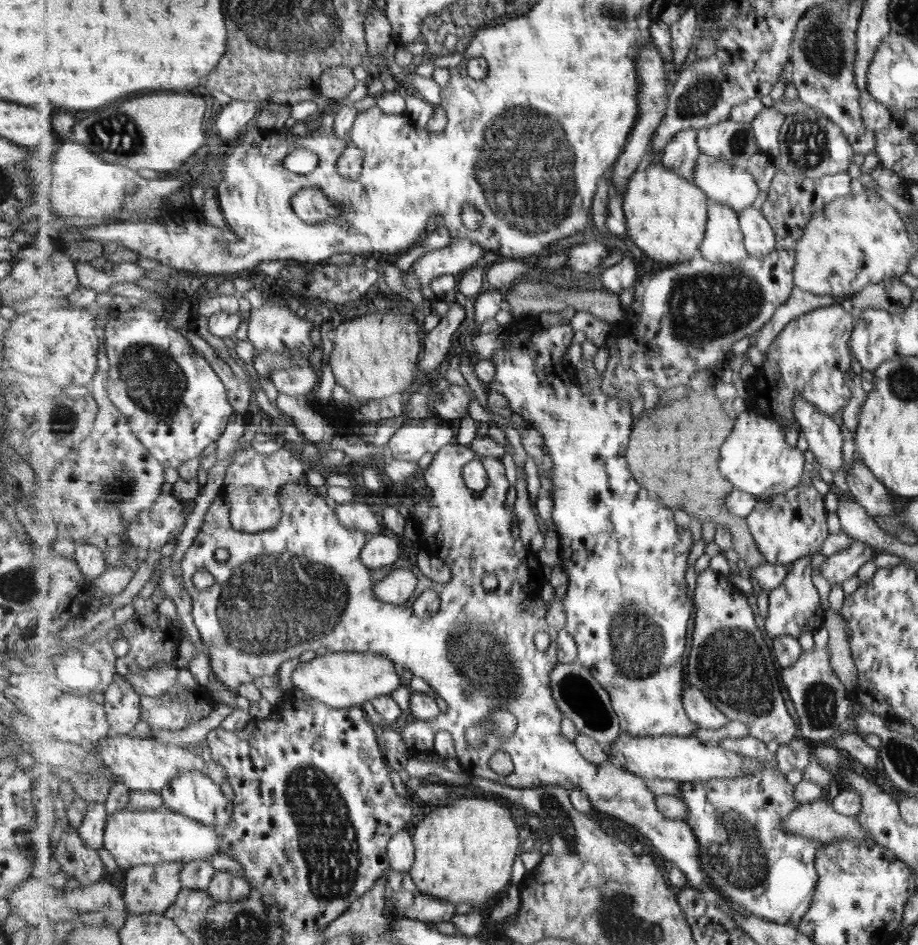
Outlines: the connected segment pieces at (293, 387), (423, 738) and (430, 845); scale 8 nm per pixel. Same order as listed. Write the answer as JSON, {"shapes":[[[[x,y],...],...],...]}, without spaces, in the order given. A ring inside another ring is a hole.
{"shapes":[[[[313,348],[307,366],[273,370],[270,378],[277,391],[293,397],[309,395],[320,382],[316,371],[321,367],[321,351],[321,348]]],[[[457,439],[446,444],[433,457],[423,474],[426,486],[431,489],[432,495],[429,499],[420,499],[416,503],[412,516],[419,525],[419,541],[452,568],[453,577],[444,585],[434,584],[430,579],[419,583],[415,594],[407,603],[401,605],[377,602],[378,596],[373,592],[373,587],[377,581],[385,577],[388,570],[369,569],[369,578],[367,578],[367,565],[361,558],[363,547],[367,542],[365,531],[343,526],[336,510],[325,502],[325,498],[317,495],[313,486],[306,482],[285,484],[279,494],[283,507],[281,522],[275,528],[257,534],[237,532],[233,528],[231,506],[227,504],[224,494],[219,492],[205,514],[199,533],[182,558],[183,585],[192,599],[193,621],[199,630],[200,638],[209,649],[209,662],[216,679],[239,696],[239,685],[255,682],[255,678],[259,676],[273,678],[285,660],[301,656],[305,650],[315,651],[324,646],[327,652],[331,653],[373,652],[387,656],[400,670],[406,668],[413,675],[421,677],[436,690],[447,706],[446,712],[439,715],[435,721],[417,721],[401,728],[403,741],[407,742],[411,753],[434,752],[437,732],[447,730],[455,740],[459,766],[469,775],[481,776],[513,788],[537,788],[541,784],[559,784],[567,790],[579,787],[587,792],[587,797],[596,813],[608,814],[636,828],[649,839],[653,847],[667,861],[686,874],[690,886],[715,892],[718,906],[725,912],[735,914],[736,905],[727,896],[723,896],[717,890],[717,886],[708,880],[700,862],[699,842],[695,834],[683,820],[673,821],[658,810],[656,795],[650,789],[650,783],[643,777],[619,767],[611,760],[601,765],[593,764],[583,757],[577,745],[563,733],[564,716],[551,689],[551,672],[560,663],[558,634],[551,634],[553,644],[549,646],[549,650],[539,651],[535,644],[535,634],[539,630],[549,632],[549,628],[552,627],[547,621],[549,605],[534,606],[536,598],[541,598],[543,594],[543,586],[549,582],[548,570],[545,564],[539,561],[536,552],[525,546],[519,533],[513,534],[517,514],[515,506],[510,510],[507,508],[510,485],[505,464],[495,457],[480,458],[471,445],[459,444]],[[478,459],[481,460],[489,477],[489,486],[481,495],[475,495],[463,478],[464,466]],[[219,548],[228,550],[230,555],[223,563],[215,558]],[[205,568],[217,578],[217,583],[201,590],[193,582],[193,576]],[[485,574],[494,574],[499,580],[498,586],[492,592],[485,590],[481,584]],[[427,589],[435,589],[439,592],[442,604],[439,612],[431,618],[419,618],[414,612],[414,603]],[[467,598],[481,598],[481,600],[495,598],[497,606],[501,606],[499,610],[501,614],[497,616],[493,614],[489,624],[475,620],[467,622],[465,618],[461,620],[461,614],[465,614]],[[497,708],[505,708],[515,714],[518,720],[517,730],[511,737],[489,733],[481,747],[473,747],[467,741],[467,730],[473,726],[481,726],[489,718],[489,714]],[[499,750],[508,752],[514,764],[514,770],[506,776],[496,774],[489,768],[489,760]]],[[[495,797],[455,800],[443,808],[437,808],[417,828],[413,828],[412,838],[417,848],[417,858],[409,874],[419,891],[454,905],[465,903],[476,907],[479,902],[493,899],[495,894],[503,892],[511,884],[513,864],[519,854],[521,836],[510,810],[499,804],[502,804],[501,801]]]]}

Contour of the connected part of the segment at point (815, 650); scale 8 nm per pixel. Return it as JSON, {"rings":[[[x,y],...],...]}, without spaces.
{"rings":[[[823,628],[813,632],[814,647],[797,659],[793,666],[783,669],[784,684],[789,699],[800,720],[800,734],[813,743],[820,743],[831,736],[837,736],[839,730],[848,724],[852,697],[837,678],[831,666],[829,648],[830,632]]]}

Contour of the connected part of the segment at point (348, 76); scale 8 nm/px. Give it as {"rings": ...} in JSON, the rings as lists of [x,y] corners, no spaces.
{"rings":[[[333,66],[323,74],[319,92],[331,103],[347,98],[355,90],[355,86],[357,78],[351,67]]]}

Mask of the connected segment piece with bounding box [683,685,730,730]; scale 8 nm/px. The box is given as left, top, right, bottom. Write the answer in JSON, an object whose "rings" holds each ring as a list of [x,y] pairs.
{"rings":[[[687,685],[684,690],[683,704],[691,720],[699,726],[699,729],[719,730],[727,726],[730,718],[721,712],[711,698],[697,686]]]}

